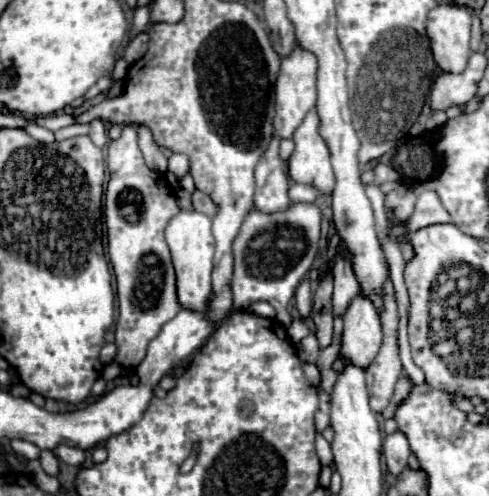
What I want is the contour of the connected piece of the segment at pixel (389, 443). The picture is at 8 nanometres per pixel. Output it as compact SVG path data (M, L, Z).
M394 431L394 433L386 435L382 447L384 447L384 457L386 457L388 471L394 473L394 475L402 473L402 469L408 463L408 455L410 455L410 445L408 445L408 439L404 437L404 433Z

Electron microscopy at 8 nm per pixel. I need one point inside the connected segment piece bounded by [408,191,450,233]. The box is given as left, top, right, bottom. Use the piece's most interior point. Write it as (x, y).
(429, 211)

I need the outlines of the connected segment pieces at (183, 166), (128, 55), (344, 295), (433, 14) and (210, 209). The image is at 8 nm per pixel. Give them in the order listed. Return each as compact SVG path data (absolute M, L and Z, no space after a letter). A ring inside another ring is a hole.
M174 153L168 159L168 171L172 171L178 177L182 177L184 173L188 173L188 157L184 157L182 153Z
M142 33L142 35L138 35L134 41L130 41L128 43L128 47L124 49L124 59L128 61L128 63L134 63L134 61L138 61L144 53L146 53L146 47L148 47L148 33Z
M342 251L336 257L332 275L334 275L334 297L332 297L334 315L344 315L348 303L360 291L358 281L356 281L356 273L354 273L354 265L350 261L350 255L346 255Z
M444 3L428 13L428 37L442 71L462 73L470 57L472 17L464 5Z
M194 191L192 193L192 205L194 205L194 209L196 211L200 211L200 213L204 213L204 215L208 215L208 217L214 217L216 215L216 205L214 205L214 201L206 195L206 193L202 193L202 191Z

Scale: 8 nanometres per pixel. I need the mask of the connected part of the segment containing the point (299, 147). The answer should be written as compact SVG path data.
M316 107L308 111L302 125L294 133L296 149L288 159L290 177L296 183L312 183L322 193L332 193L334 189L334 173L328 153L328 143L320 137L320 117Z

